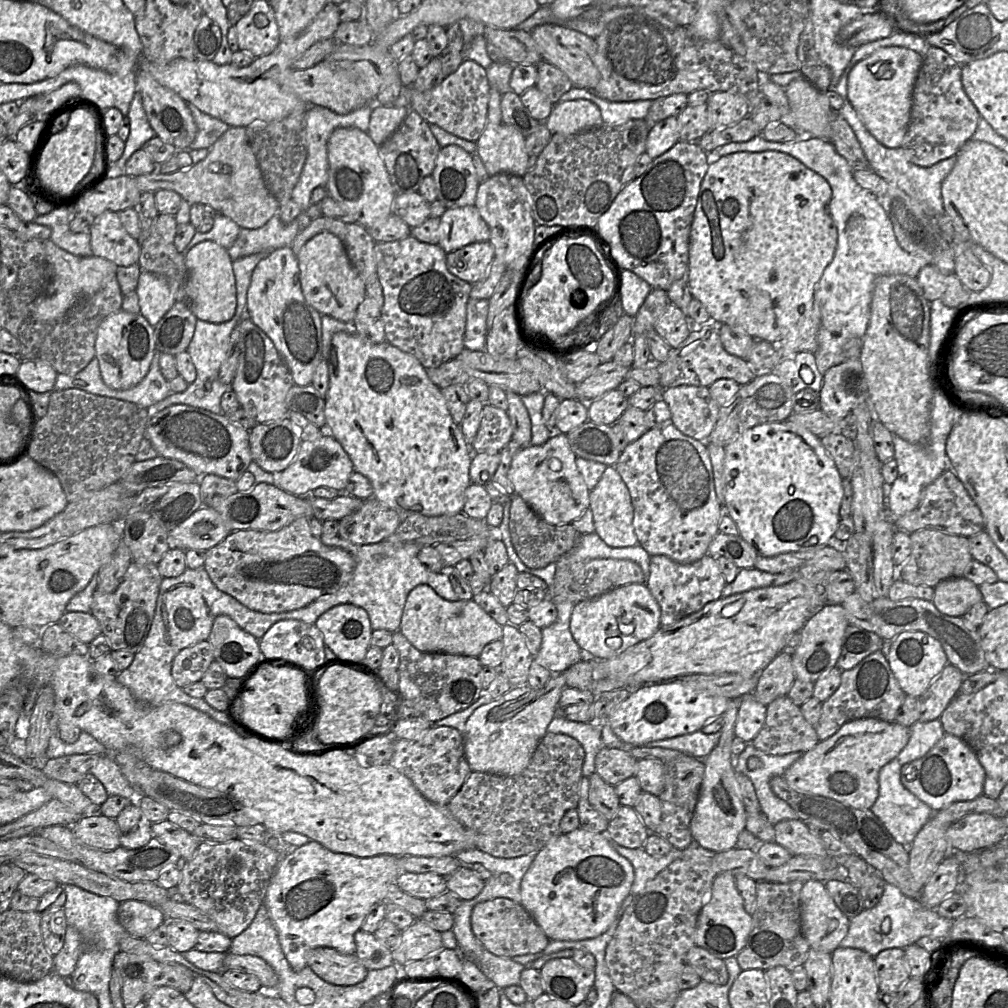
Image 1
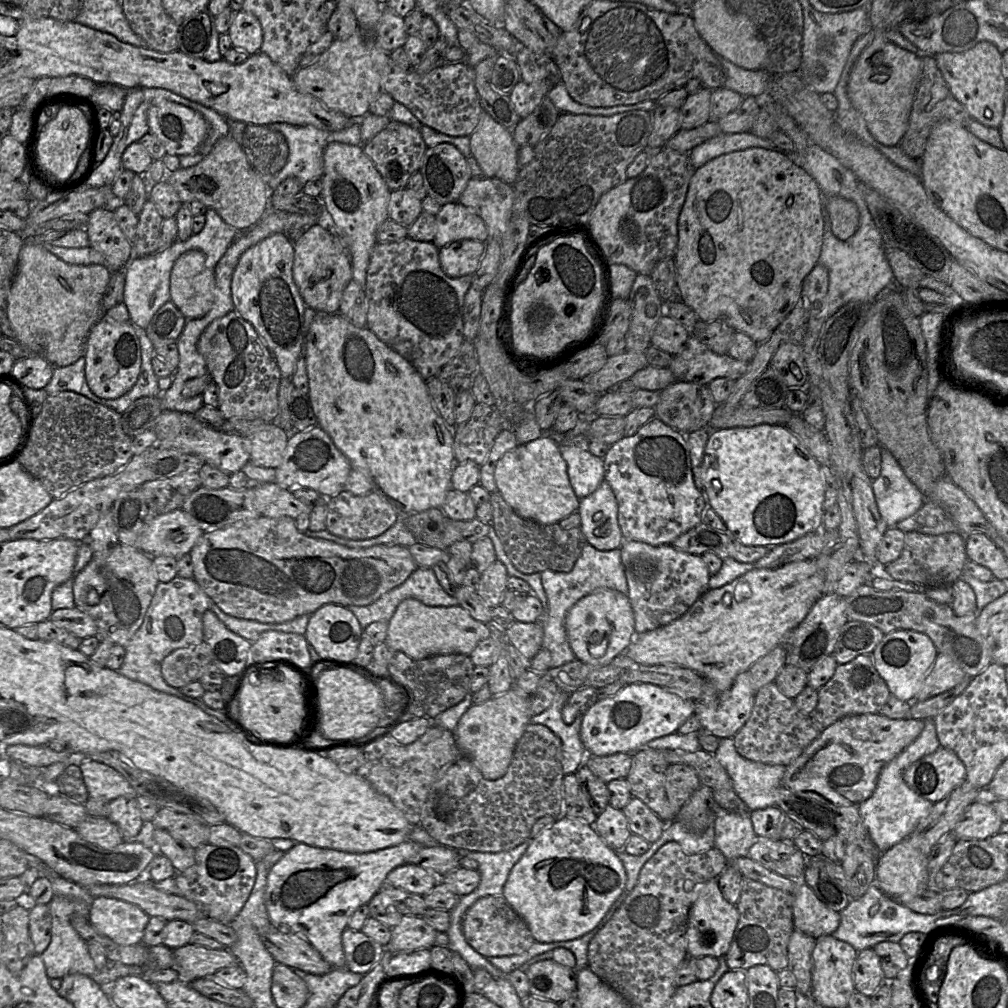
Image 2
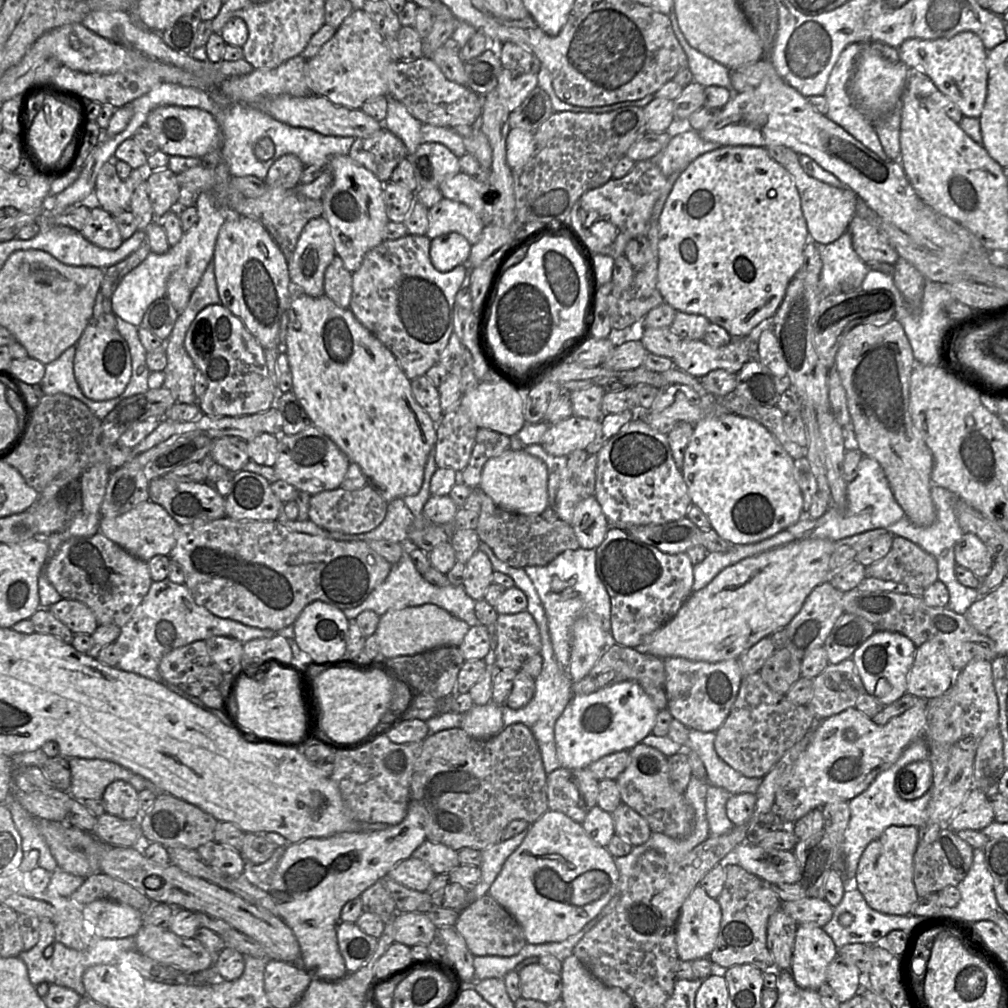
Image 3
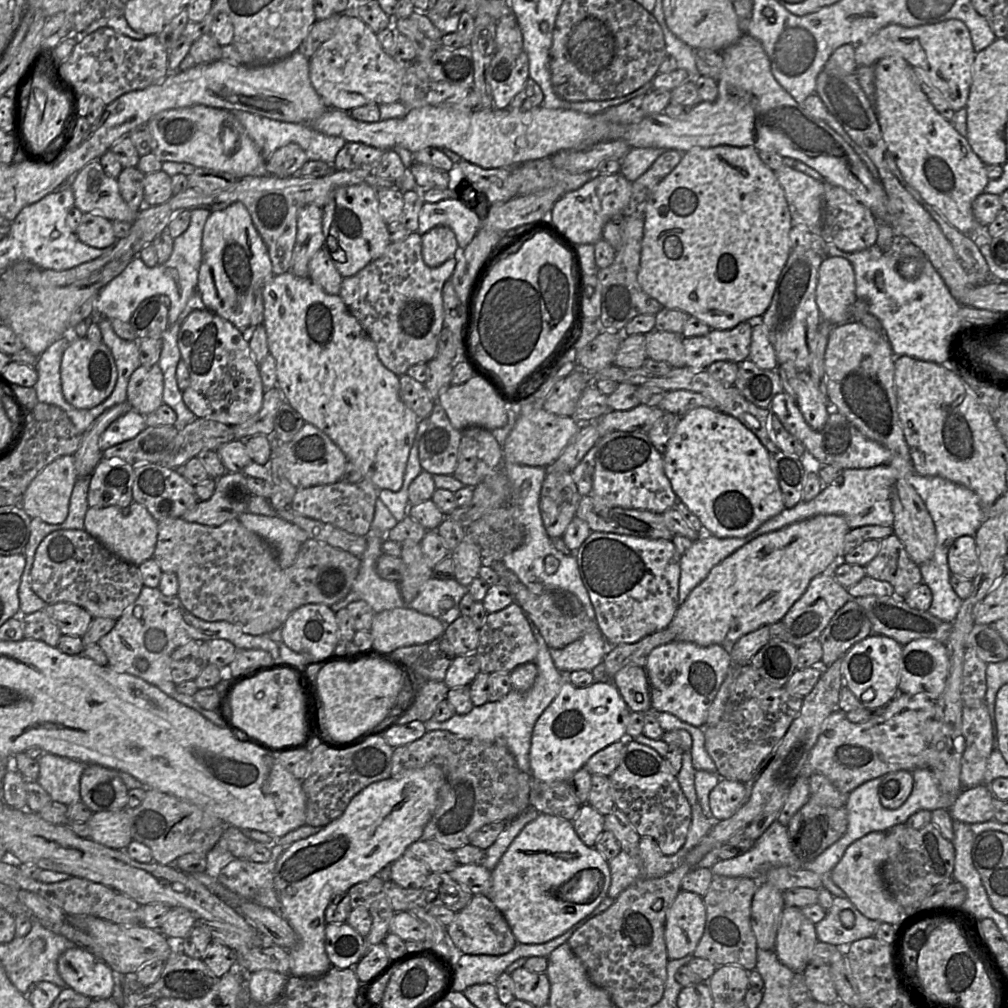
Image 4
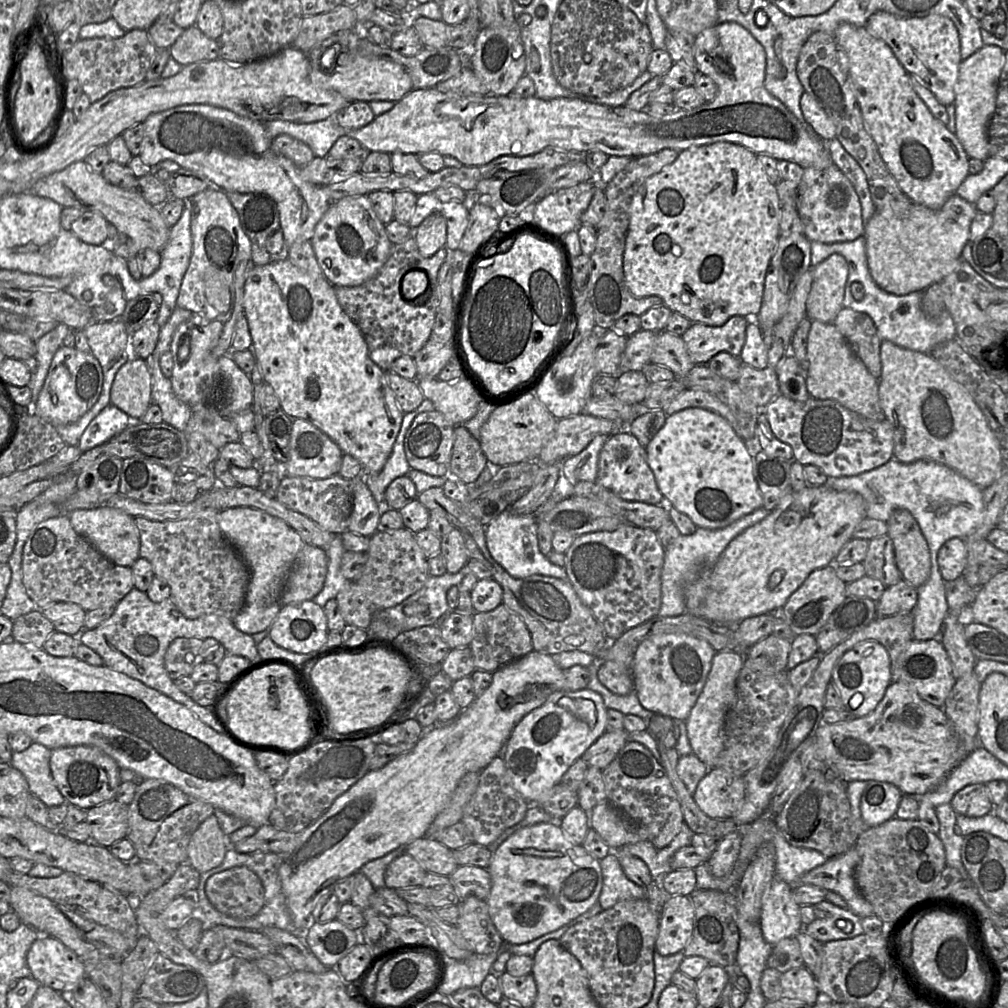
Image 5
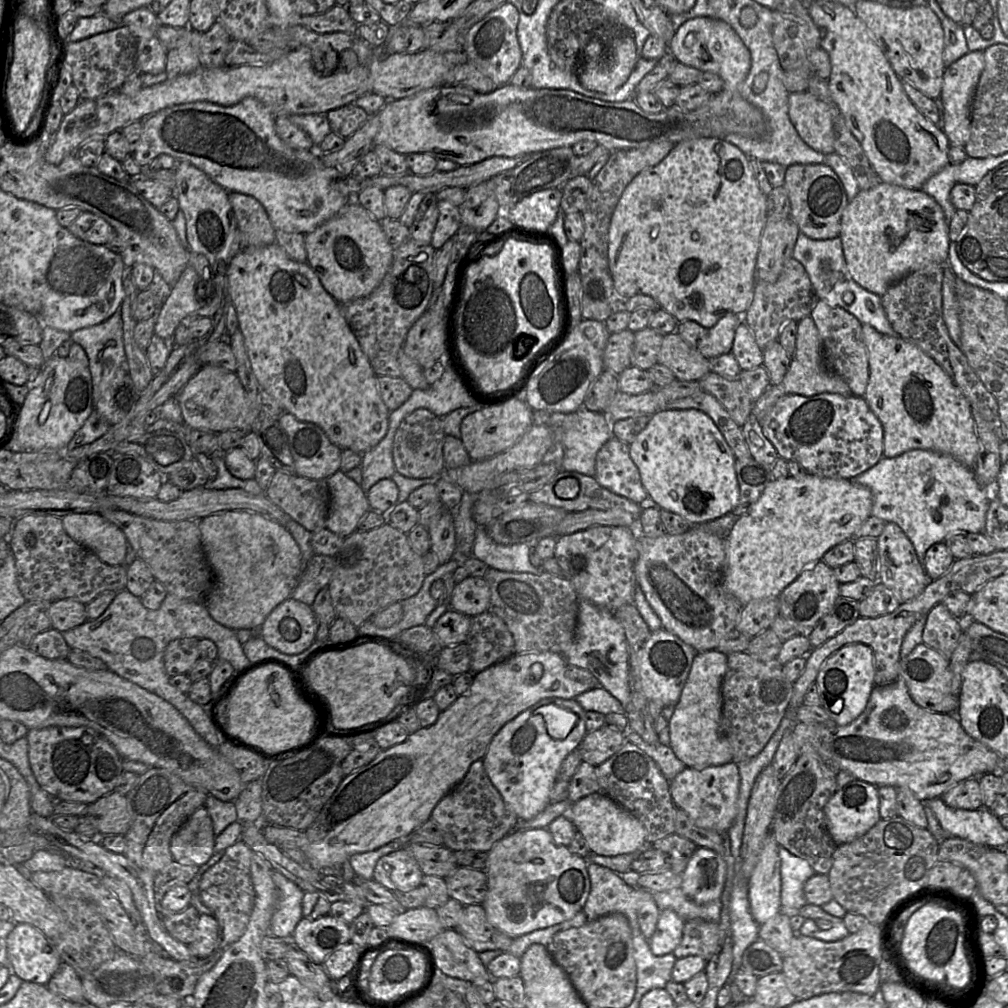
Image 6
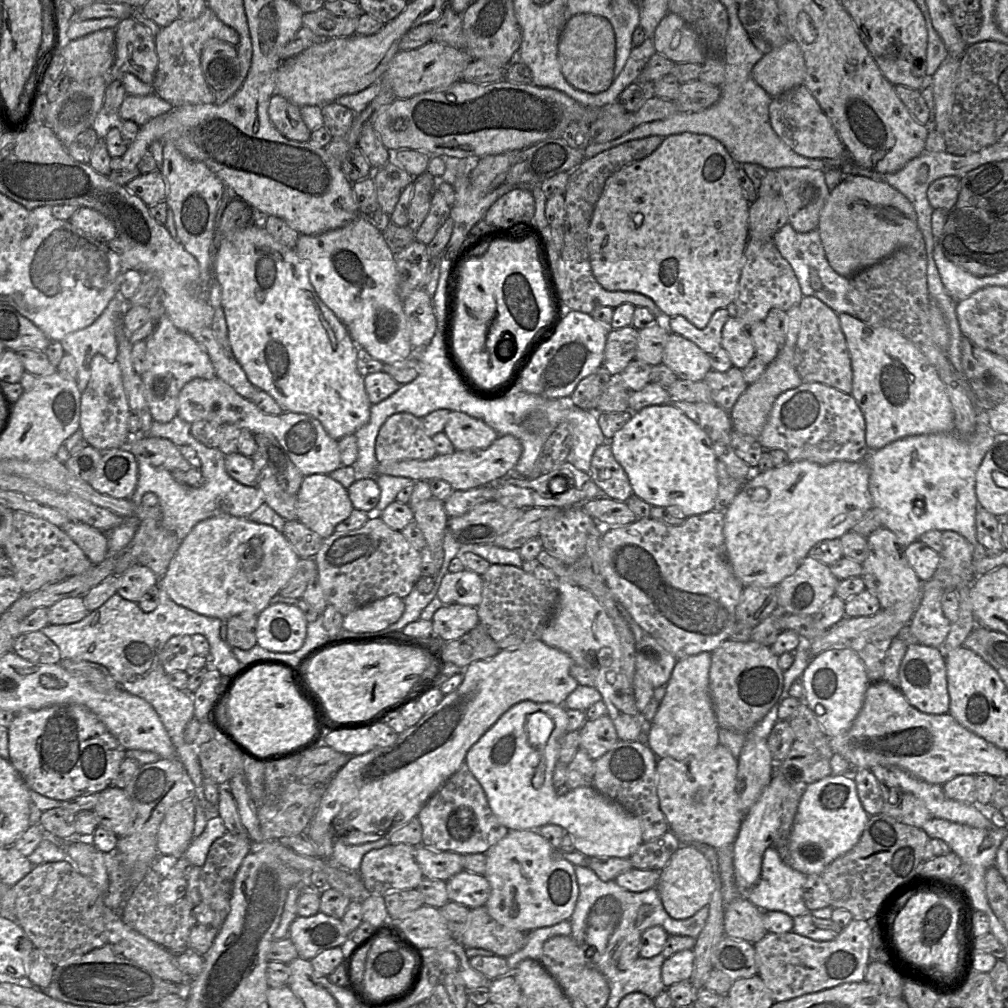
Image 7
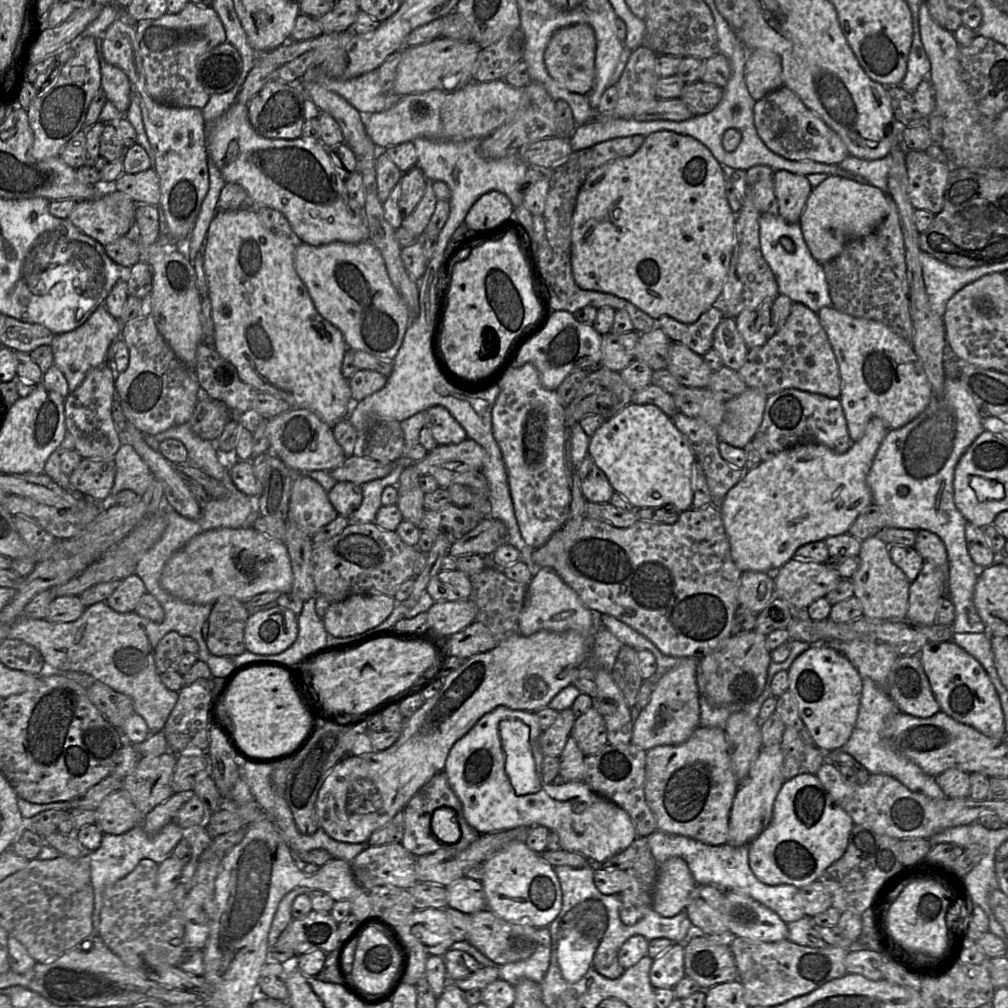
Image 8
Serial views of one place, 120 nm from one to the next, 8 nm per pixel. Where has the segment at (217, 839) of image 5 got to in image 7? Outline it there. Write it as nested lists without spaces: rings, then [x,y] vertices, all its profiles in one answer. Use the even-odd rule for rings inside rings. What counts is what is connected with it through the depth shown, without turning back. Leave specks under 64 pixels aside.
[[[183,800],[173,805],[162,820],[157,833],[160,855],[178,859],[193,840],[195,800]]]

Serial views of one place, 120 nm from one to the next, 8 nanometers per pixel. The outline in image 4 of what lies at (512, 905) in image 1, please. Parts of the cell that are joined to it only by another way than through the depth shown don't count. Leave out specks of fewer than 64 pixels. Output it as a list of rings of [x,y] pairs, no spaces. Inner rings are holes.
[[[474,895],[454,920],[446,927],[458,953],[471,955],[502,955],[511,951],[517,941],[502,913],[487,895]]]

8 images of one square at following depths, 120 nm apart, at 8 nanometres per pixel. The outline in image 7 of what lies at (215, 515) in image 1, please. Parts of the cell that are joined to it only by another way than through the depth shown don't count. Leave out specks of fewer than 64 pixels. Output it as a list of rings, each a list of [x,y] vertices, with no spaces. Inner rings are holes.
[[[70,521],[64,532],[84,551],[92,564],[99,564],[108,557],[108,534],[84,523]]]

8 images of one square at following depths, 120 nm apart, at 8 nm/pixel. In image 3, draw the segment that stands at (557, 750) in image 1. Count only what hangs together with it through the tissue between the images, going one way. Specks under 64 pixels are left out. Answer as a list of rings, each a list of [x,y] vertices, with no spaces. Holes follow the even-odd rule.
[[[515,723],[487,740],[478,740],[467,735],[461,728],[451,728],[437,733],[430,733],[422,741],[422,752],[417,760],[415,772],[410,784],[410,800],[420,801],[426,810],[425,834],[426,840],[433,843],[443,844],[453,850],[459,851],[462,848],[473,848],[483,851],[500,841],[503,830],[514,820],[524,820],[532,824],[539,819],[548,808],[547,800],[547,772],[545,771],[541,751],[532,731],[522,723]]]

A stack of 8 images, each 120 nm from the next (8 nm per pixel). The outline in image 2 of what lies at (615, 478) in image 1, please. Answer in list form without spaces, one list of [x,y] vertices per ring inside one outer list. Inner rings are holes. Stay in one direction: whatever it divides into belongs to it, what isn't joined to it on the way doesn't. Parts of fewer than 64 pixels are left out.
[[[605,480],[592,494],[580,499],[576,512],[581,518],[579,529],[588,544],[598,550],[620,548],[624,537],[618,523],[618,503]]]

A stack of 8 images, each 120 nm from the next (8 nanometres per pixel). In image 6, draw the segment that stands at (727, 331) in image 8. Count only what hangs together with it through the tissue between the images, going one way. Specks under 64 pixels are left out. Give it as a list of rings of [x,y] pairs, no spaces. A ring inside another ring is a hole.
[[[744,323],[735,331],[731,353],[742,370],[755,369],[763,365],[763,350],[757,344],[750,328]]]

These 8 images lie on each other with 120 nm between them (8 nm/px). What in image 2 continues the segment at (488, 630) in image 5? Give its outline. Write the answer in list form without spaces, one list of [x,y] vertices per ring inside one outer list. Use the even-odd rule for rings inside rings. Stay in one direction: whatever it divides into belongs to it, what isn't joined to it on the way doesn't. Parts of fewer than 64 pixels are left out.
[[[515,620],[505,631],[511,645],[525,658],[531,660],[542,648],[543,628],[540,622]]]

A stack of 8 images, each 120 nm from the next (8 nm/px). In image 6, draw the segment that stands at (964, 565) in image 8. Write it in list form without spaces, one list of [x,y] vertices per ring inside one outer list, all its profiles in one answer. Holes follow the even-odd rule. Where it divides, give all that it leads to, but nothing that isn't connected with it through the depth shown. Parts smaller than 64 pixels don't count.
[[[916,449],[893,458],[884,456],[875,466],[850,479],[871,491],[873,495],[872,515],[886,523],[893,522],[904,531],[912,542],[923,568],[926,551],[933,544],[944,542],[954,534],[984,534],[991,493],[978,483],[973,469],[949,455]]]

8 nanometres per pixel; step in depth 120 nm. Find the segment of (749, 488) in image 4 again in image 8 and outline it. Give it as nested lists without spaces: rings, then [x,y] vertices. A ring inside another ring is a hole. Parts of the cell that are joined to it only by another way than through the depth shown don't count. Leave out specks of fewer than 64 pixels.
[[[630,403],[605,422],[590,437],[588,455],[605,473],[615,493],[635,508],[675,507],[683,512],[692,508],[692,467],[695,455],[687,438],[677,429],[673,419],[653,404]]]

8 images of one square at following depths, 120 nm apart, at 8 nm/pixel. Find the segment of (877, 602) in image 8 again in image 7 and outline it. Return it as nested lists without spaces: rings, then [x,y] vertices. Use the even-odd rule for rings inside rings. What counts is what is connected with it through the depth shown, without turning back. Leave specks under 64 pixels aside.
[[[885,527],[873,532],[868,538],[868,556],[861,564],[861,578],[866,590],[875,595],[882,609],[920,597],[922,582],[910,566],[896,535]]]

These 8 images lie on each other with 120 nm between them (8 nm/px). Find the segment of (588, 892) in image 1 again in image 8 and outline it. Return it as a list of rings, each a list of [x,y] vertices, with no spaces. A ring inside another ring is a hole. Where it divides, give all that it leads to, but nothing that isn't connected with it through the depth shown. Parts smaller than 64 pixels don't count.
[[[523,840],[510,843],[485,861],[481,883],[486,896],[486,909],[506,921],[545,928],[562,907],[562,890],[554,866],[544,861]]]

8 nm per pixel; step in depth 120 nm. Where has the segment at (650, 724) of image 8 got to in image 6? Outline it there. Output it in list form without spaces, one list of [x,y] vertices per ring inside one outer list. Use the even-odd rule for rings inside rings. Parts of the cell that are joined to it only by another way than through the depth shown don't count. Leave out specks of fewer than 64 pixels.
[[[717,649],[697,652],[678,702],[668,720],[669,747],[687,767],[703,769],[733,762],[732,749],[722,732],[721,684],[727,669],[727,655]]]

